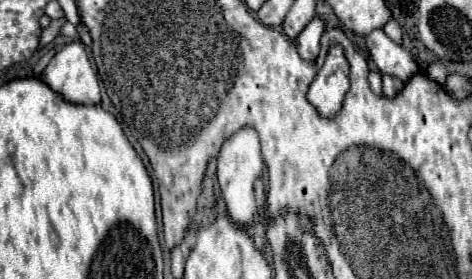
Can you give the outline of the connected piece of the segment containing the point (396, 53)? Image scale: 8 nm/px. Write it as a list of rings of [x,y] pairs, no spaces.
[[[375,29],[371,31],[367,37],[365,37],[365,45],[369,49],[369,55],[371,59],[375,61],[375,65],[379,67],[381,73],[387,73],[387,75],[395,75],[399,77],[401,81],[407,81],[411,79],[411,75],[417,73],[417,67],[415,63],[411,61],[409,53],[393,43],[385,33],[383,29]]]

